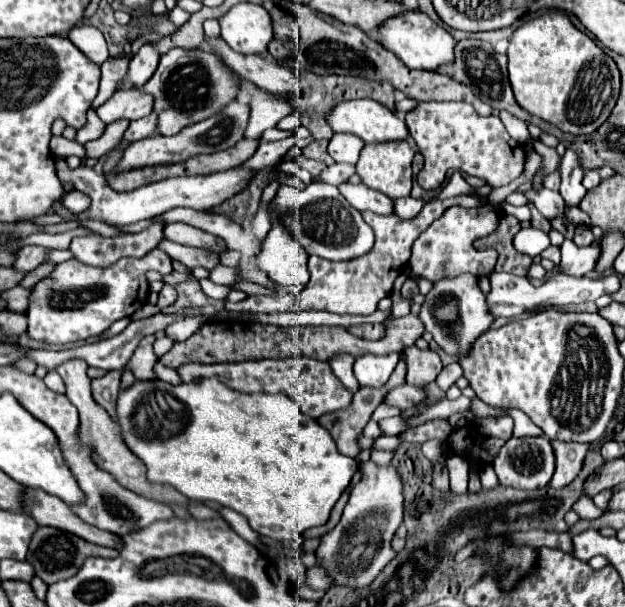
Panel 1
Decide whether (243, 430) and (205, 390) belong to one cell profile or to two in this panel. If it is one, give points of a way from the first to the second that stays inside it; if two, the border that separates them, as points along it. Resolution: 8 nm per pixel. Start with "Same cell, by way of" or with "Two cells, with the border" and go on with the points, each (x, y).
Same cell, by way of (219, 406)

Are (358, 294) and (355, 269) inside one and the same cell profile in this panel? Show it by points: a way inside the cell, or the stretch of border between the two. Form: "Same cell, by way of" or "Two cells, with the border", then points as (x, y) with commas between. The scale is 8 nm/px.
Same cell, by way of (357, 280)

